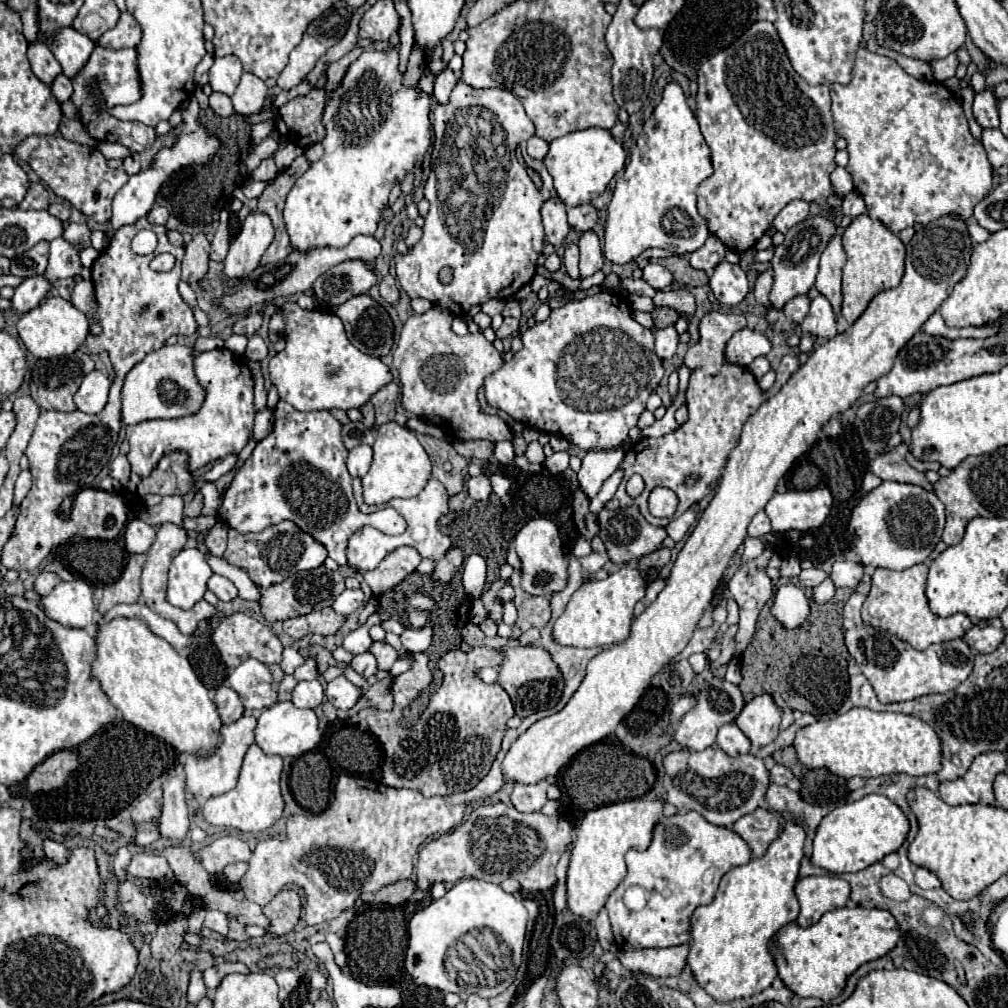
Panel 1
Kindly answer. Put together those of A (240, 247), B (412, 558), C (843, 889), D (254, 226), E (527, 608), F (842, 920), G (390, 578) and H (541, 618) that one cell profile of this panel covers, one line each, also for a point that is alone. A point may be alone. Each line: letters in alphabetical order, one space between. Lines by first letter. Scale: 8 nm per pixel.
A D
B G
C
E H
F

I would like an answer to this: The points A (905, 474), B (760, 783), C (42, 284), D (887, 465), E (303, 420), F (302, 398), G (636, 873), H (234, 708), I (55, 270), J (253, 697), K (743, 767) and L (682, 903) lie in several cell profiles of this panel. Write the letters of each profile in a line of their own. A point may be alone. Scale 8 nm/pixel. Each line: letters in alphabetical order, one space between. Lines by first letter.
A D
B K
C
E
F
G L
H
I
J

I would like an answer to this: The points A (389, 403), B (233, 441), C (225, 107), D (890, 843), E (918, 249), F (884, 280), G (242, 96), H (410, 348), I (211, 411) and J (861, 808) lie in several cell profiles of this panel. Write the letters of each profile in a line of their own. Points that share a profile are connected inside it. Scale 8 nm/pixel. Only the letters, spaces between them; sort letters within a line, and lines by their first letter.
A
B I
C
D J
E
F
G
H

